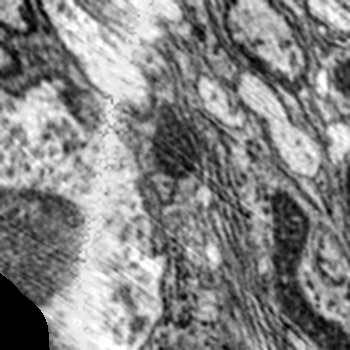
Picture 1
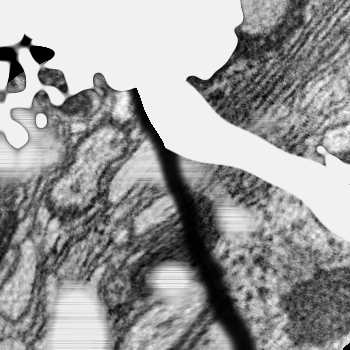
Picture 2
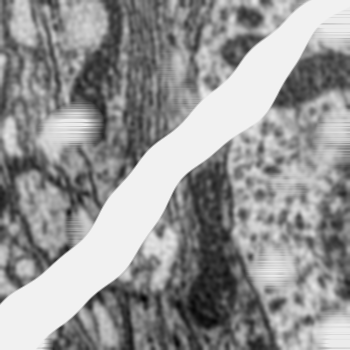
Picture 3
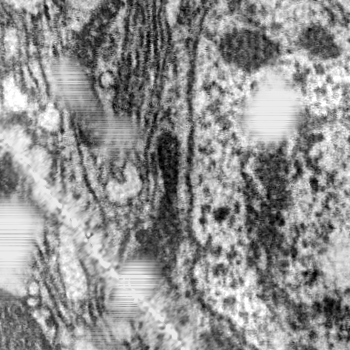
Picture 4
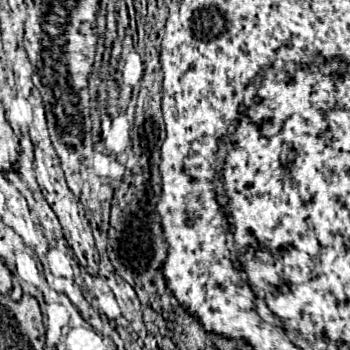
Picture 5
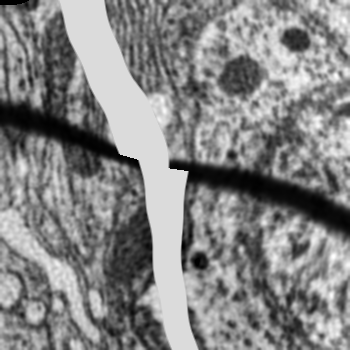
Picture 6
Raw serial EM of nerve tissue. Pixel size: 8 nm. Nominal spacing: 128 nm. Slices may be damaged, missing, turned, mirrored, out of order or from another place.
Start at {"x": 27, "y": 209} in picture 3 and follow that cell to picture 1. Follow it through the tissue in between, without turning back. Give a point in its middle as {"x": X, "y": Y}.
{"x": 263, "y": 35}

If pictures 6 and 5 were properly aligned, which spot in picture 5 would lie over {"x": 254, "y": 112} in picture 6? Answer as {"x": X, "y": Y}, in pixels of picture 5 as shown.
{"x": 207, "y": 68}

